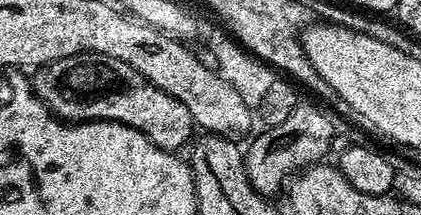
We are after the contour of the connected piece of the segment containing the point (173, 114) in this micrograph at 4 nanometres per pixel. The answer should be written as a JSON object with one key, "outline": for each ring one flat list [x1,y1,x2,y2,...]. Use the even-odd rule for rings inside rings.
{"outline":[[94,52,71,54,71,58,59,58,59,62,51,62,36,69,32,73,31,83,33,93,48,106,50,112,60,117,62,121,110,120,119,122,123,126,131,126,139,130,147,139,155,142,155,146,165,148,168,152,177,152,185,143,188,145,194,139,195,125,191,118,191,110,187,110,187,106,183,106,179,98,171,98,171,94,147,82,147,78,131,70,127,62,119,62,119,58,107,58,107,54,95,54]]}

